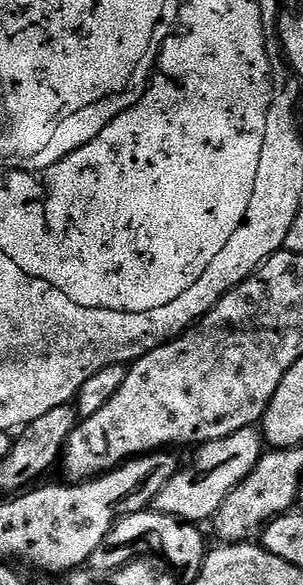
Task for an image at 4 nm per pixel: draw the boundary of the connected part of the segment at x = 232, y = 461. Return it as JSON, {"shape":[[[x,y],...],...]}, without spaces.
{"shape":[[[259,427],[243,428],[221,440],[212,440],[195,449],[192,464],[185,463],[179,472],[162,486],[154,501],[155,511],[189,522],[211,521],[217,510],[254,470],[266,451],[266,441]]]}

